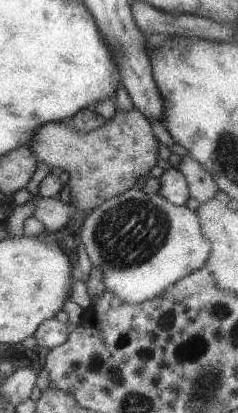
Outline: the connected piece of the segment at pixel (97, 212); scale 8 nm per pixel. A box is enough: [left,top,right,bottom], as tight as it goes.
[80,186,213,304]

